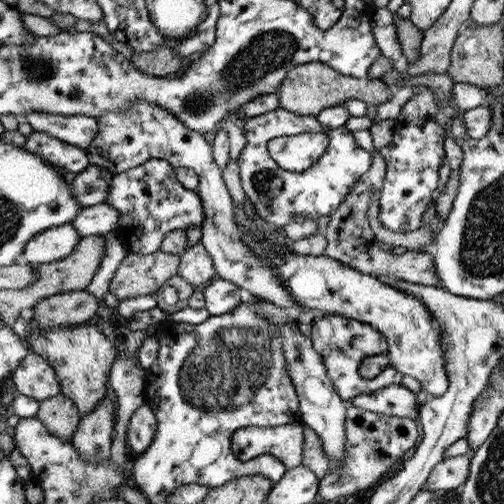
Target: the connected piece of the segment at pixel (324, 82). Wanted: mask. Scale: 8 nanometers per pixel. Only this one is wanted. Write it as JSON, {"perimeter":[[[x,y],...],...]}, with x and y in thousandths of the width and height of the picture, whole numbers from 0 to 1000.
{"perimeter":[[[613,123],[591,127],[567,147],[556,169],[556,214],[575,218],[583,226],[615,228],[627,232],[629,226],[669,206],[681,206],[696,194],[718,196],[728,210],[742,208],[754,212],[778,196],[772,173],[764,159],[738,161],[730,153],[696,155],[673,147],[657,131],[641,123]]]}

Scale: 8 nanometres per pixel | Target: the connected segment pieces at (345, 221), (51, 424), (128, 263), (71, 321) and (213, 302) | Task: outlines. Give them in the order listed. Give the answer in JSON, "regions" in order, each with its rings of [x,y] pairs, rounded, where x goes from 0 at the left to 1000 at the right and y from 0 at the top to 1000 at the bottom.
{"regions":[[[[738,300],[738,310],[742,310],[738,312],[738,327],[730,339],[702,363],[702,375],[683,391],[679,405],[671,407],[671,413],[655,427],[655,440],[643,462],[649,476],[643,506],[752,554],[782,552],[782,556],[798,556],[798,560],[813,560],[813,563],[833,567],[873,567],[873,556],[861,540],[861,516],[855,504],[829,496],[810,496],[800,504],[780,502],[778,496],[762,498],[754,494],[750,474],[740,468],[740,456],[728,437],[734,391],[746,373],[760,367],[766,319],[754,308],[754,300]]],[[[121,778],[107,790],[79,796],[73,829],[99,863],[123,875],[141,875],[159,837],[159,817],[155,806]]],[[[321,496],[292,506],[250,500],[226,538],[216,581],[234,591],[234,599],[308,583],[333,554],[353,544],[357,518],[357,506]]],[[[173,573],[109,583],[71,601],[63,633],[75,639],[75,655],[173,643],[192,623],[198,599]]],[[[427,552],[417,563],[401,573],[407,595],[407,611],[421,627],[448,623],[464,615],[486,591],[464,563],[442,552]]]]}

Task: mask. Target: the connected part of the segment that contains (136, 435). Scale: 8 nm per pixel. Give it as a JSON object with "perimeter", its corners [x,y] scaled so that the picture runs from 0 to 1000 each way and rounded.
{"perimeter":[[[288,800],[262,819],[252,847],[252,881],[262,903],[286,899],[306,875],[310,829],[302,810]]]}

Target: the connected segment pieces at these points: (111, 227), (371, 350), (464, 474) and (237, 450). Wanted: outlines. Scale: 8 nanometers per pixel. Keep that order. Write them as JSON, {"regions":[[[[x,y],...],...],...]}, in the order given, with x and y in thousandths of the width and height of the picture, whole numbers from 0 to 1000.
{"regions":[[[[214,403],[165,411],[141,442],[159,468],[177,470],[230,460],[236,452],[238,423]]],[[[671,625],[653,631],[633,629],[629,641],[619,645],[615,663],[623,694],[639,706],[649,744],[657,750],[671,786],[688,802],[694,800],[694,794],[702,798],[714,782],[736,784],[766,766],[796,762],[800,742],[790,738],[776,720],[740,750],[720,750],[710,740],[714,720],[726,706],[772,702],[768,671],[732,643],[714,639],[710,633]]],[[[909,905],[879,909],[879,913],[857,933],[849,954],[835,972],[883,972],[897,974],[925,956],[933,940],[933,905]]],[[[599,831],[579,841],[565,841],[548,847],[490,847],[468,853],[458,867],[458,885],[462,901],[480,917],[498,913],[500,909],[516,907],[520,901],[540,901],[552,909],[554,917],[571,931],[583,931],[587,925],[597,925],[605,843]]]]}

